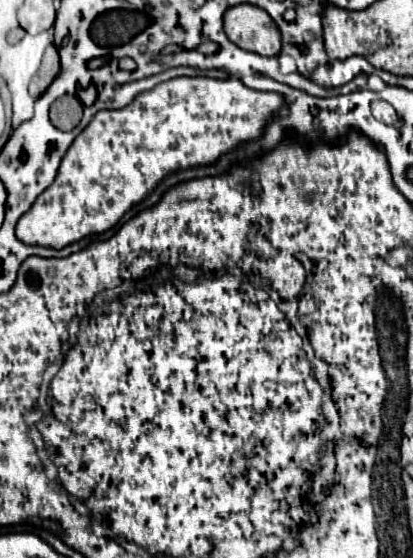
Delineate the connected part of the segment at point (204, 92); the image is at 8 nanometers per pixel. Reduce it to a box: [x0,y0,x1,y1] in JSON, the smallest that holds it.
[17,78,283,248]

